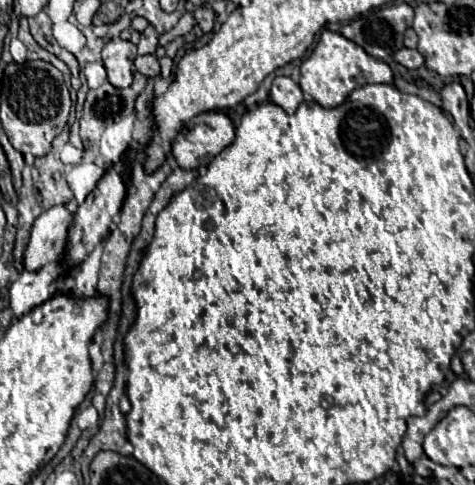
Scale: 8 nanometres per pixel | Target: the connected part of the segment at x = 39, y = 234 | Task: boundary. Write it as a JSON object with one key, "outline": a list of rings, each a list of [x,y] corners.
{"outline":[[[53,206],[45,210],[45,214],[37,218],[37,222],[33,222],[29,246],[25,248],[23,258],[27,272],[41,270],[41,266],[47,266],[51,260],[57,260],[61,256],[69,224],[71,214],[65,206]]]}

